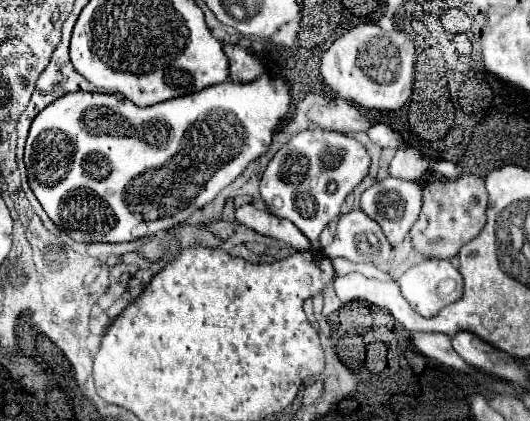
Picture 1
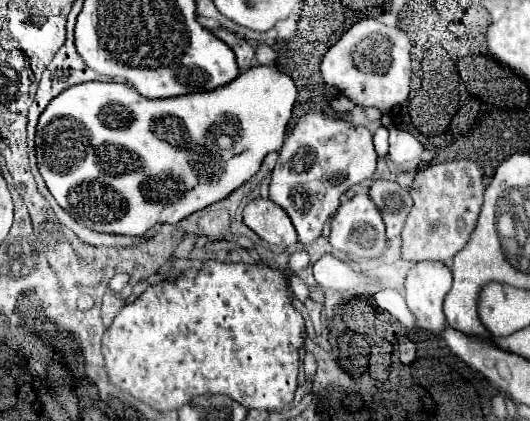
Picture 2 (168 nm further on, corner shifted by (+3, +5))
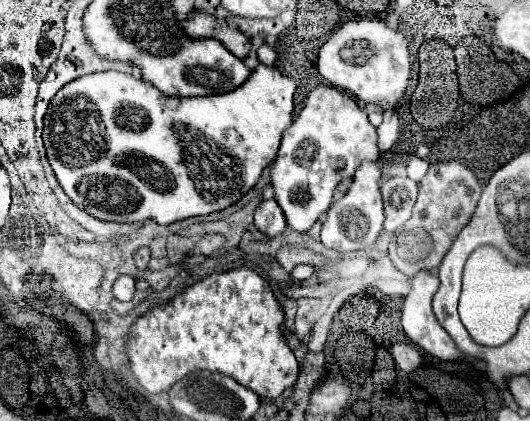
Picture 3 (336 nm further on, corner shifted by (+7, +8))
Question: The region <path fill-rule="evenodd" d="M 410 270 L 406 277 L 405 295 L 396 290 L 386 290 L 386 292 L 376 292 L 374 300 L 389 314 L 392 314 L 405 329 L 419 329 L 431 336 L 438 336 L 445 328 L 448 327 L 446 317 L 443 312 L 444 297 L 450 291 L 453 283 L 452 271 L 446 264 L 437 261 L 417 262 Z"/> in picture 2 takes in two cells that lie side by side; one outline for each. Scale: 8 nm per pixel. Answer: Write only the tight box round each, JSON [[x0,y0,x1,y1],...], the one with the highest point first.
[[406,261,453,336],[374,290,417,329]]

